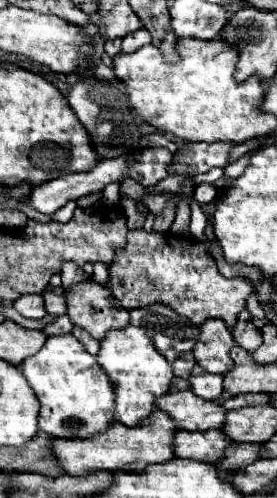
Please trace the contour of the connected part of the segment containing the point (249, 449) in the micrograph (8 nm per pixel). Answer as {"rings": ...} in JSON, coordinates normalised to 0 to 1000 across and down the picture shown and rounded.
{"rings":[[[834,890],[812,902],[805,926],[776,930],[791,934],[791,954],[812,958],[827,942],[870,942],[877,934],[899,934],[935,922],[935,890]]]}

